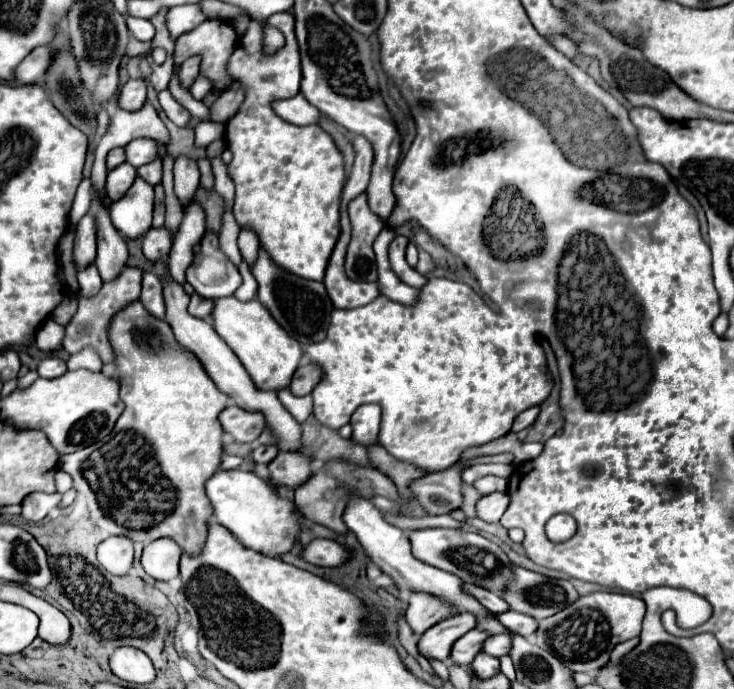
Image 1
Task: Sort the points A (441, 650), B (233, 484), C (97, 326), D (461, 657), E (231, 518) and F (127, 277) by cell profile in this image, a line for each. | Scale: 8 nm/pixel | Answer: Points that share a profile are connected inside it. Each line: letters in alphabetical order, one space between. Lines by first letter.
A
B E
C F
D

